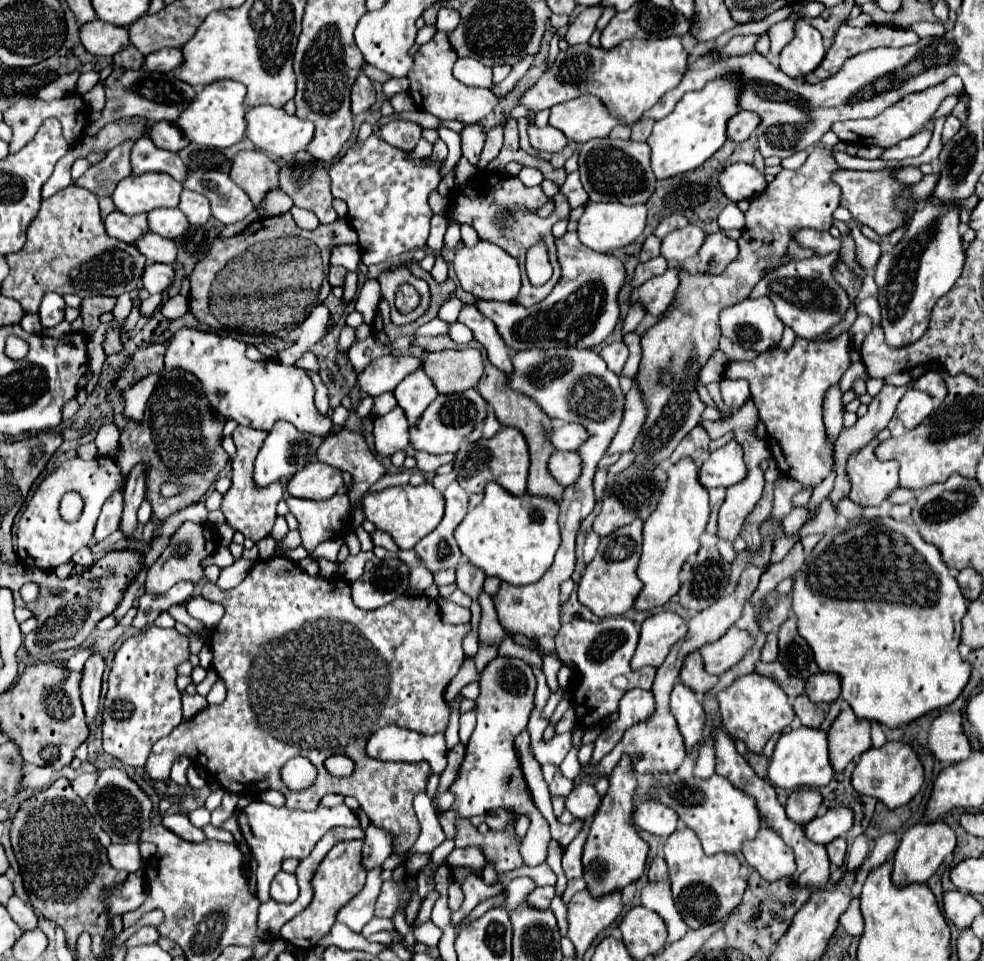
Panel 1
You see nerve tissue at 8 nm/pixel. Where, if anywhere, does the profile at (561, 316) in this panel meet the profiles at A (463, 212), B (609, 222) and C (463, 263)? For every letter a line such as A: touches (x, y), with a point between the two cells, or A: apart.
A: touches (552, 287)
B: touches (590, 247)
C: touches (495, 300)

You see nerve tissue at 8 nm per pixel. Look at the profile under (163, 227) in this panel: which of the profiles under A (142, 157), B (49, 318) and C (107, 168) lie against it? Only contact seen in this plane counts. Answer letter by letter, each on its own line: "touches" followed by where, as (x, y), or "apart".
A: apart
B: apart
C: apart

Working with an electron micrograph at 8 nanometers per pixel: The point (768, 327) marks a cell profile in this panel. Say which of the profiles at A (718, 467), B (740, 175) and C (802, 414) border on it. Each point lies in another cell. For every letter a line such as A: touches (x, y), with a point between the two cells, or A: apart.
A: apart
B: apart
C: touches (768, 350)

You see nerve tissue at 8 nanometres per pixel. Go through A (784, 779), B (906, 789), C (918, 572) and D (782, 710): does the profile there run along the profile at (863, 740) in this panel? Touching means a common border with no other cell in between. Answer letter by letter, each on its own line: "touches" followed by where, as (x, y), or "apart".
A: touches (828, 753)
B: touches (863, 752)
C: touches (858, 716)
D: apart

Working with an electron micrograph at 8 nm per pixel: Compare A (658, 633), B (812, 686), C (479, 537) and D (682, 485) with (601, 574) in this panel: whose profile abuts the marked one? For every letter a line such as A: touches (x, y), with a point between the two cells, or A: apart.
A: apart
B: apart
C: apart
D: touches (637, 566)

